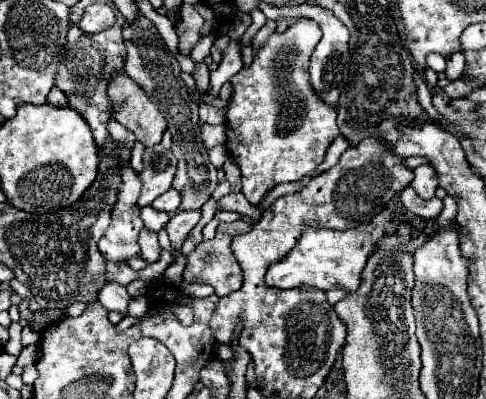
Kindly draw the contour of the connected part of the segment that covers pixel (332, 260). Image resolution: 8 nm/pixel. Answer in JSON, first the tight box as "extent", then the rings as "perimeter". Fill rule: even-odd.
{"extent":[265,209,407,291],"perimeter":[[[385,209],[373,221],[363,223],[355,229],[347,229],[347,231],[305,227],[303,237],[299,239],[297,247],[283,261],[271,265],[269,277],[265,277],[265,281],[267,281],[267,285],[279,287],[279,289],[311,285],[321,291],[333,291],[333,289],[357,291],[357,287],[361,283],[361,271],[363,271],[369,255],[375,251],[377,243],[385,235],[393,235],[393,231],[397,231],[397,227],[405,221],[407,219],[401,211]]]}

